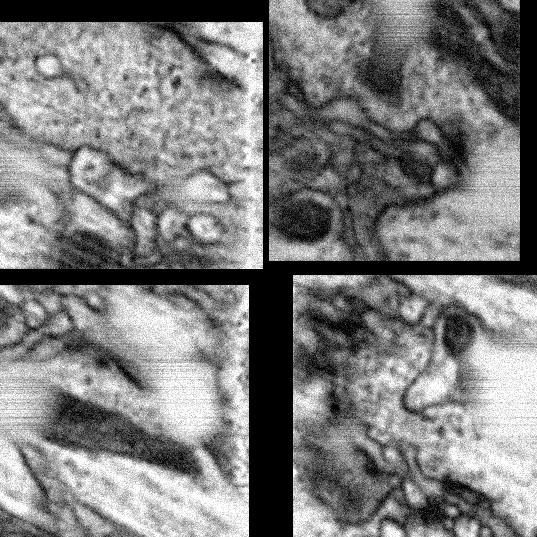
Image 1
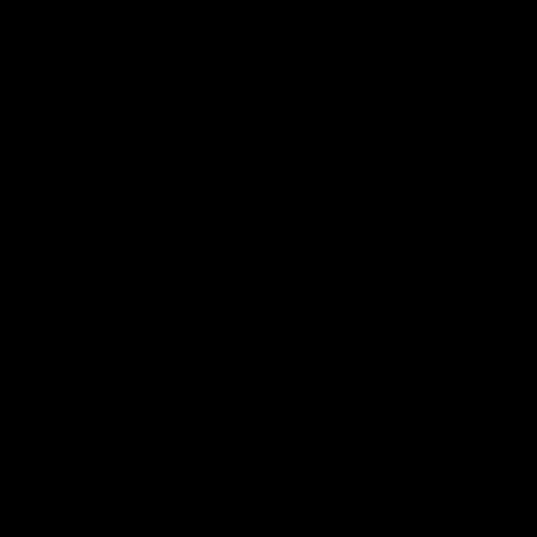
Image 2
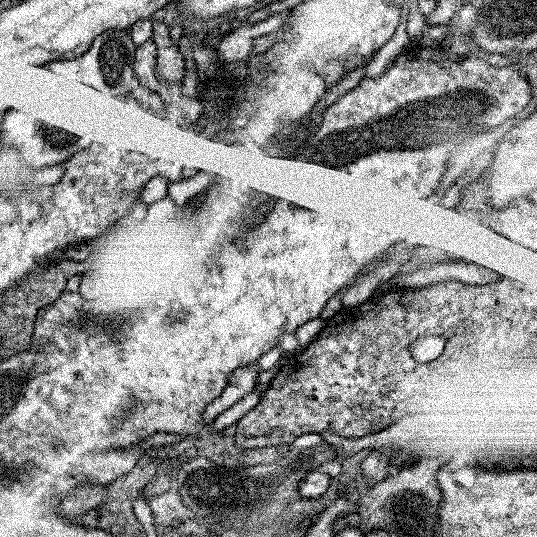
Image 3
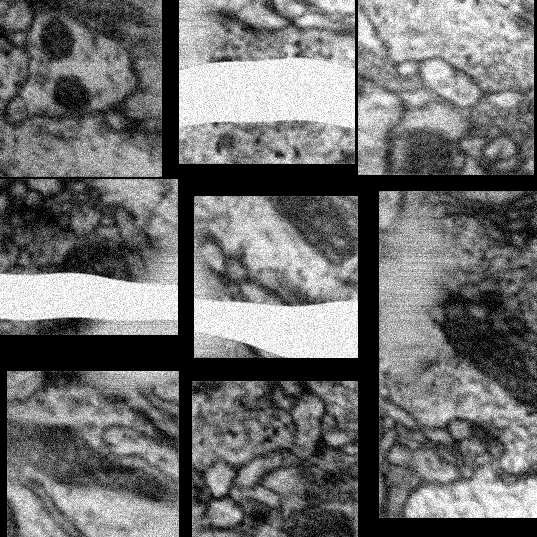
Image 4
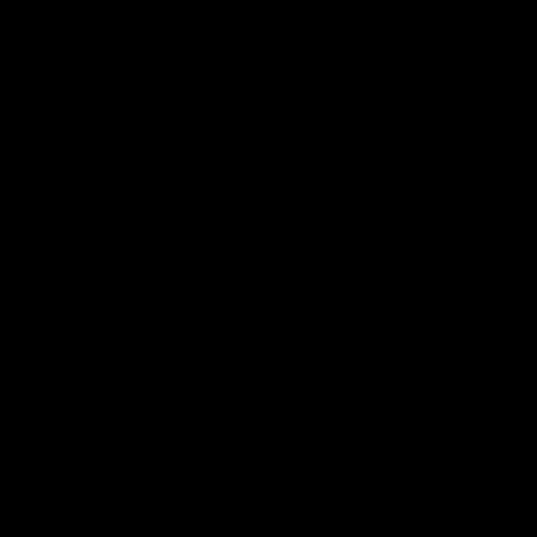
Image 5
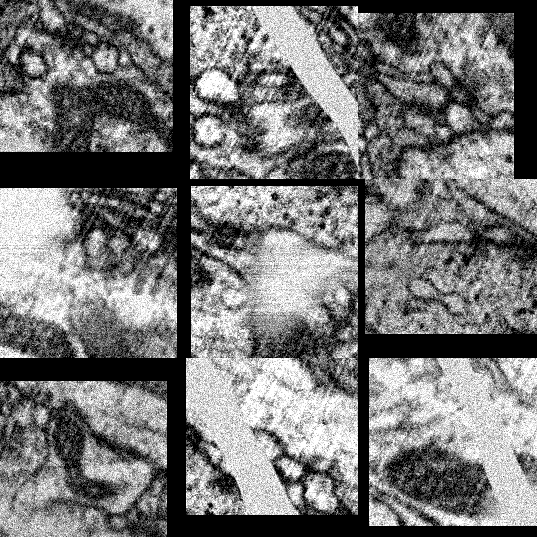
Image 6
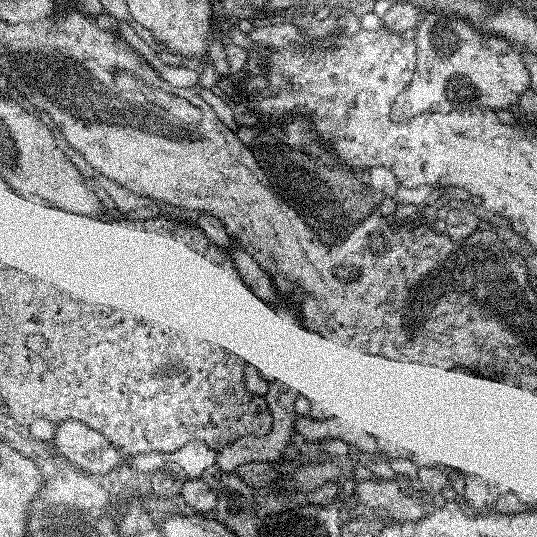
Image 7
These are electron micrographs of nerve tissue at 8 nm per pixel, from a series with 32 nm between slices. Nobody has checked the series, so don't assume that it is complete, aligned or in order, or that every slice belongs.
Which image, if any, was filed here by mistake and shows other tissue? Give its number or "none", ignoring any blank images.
none

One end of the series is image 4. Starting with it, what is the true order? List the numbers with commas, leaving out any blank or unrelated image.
4, 7, 1, 6, 3

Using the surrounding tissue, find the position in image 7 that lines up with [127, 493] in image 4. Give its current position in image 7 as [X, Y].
[130, 128]

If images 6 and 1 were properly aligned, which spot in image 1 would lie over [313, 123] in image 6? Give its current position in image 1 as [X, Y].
[289, 174]

